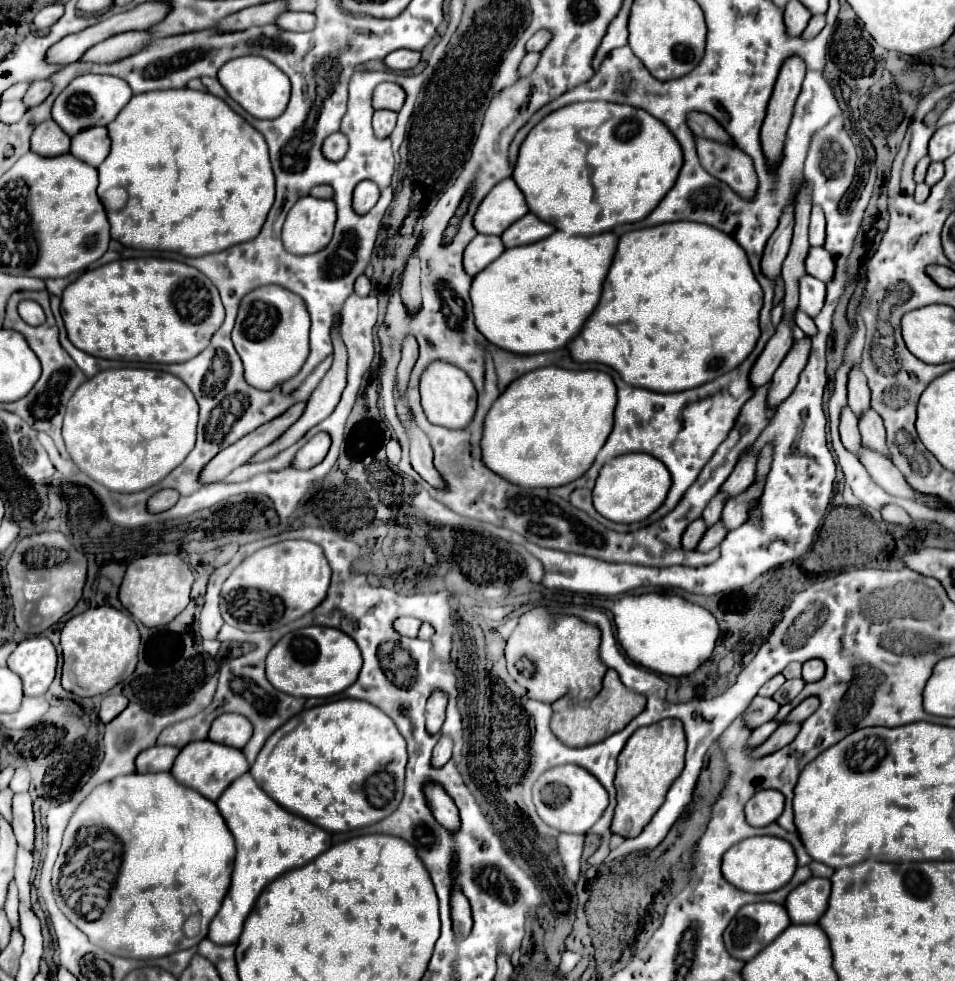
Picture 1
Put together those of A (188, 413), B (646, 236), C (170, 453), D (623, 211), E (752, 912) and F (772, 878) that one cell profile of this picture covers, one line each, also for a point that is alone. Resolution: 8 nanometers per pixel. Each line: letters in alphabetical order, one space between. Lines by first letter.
A C
B
D
E
F

